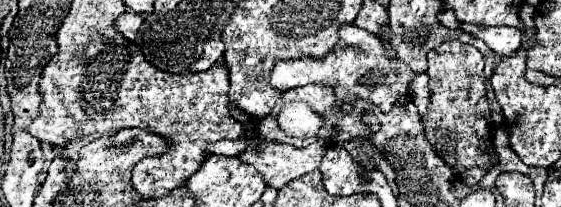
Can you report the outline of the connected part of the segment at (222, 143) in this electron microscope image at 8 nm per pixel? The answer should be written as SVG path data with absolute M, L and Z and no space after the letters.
M219 140L215 144L211 144L205 154L211 156L211 154L223 154L223 156L237 156L245 150L247 142L229 142L229 140Z

